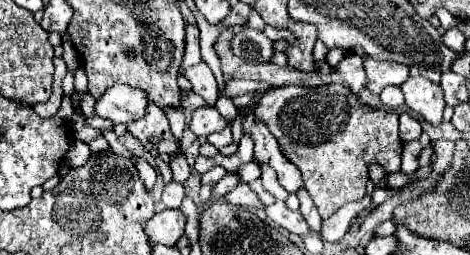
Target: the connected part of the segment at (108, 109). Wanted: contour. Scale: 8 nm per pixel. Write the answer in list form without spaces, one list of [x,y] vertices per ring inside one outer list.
[[[114,84],[110,86],[102,98],[94,104],[94,116],[110,120],[112,124],[128,124],[136,118],[142,118],[148,98],[142,90]]]

